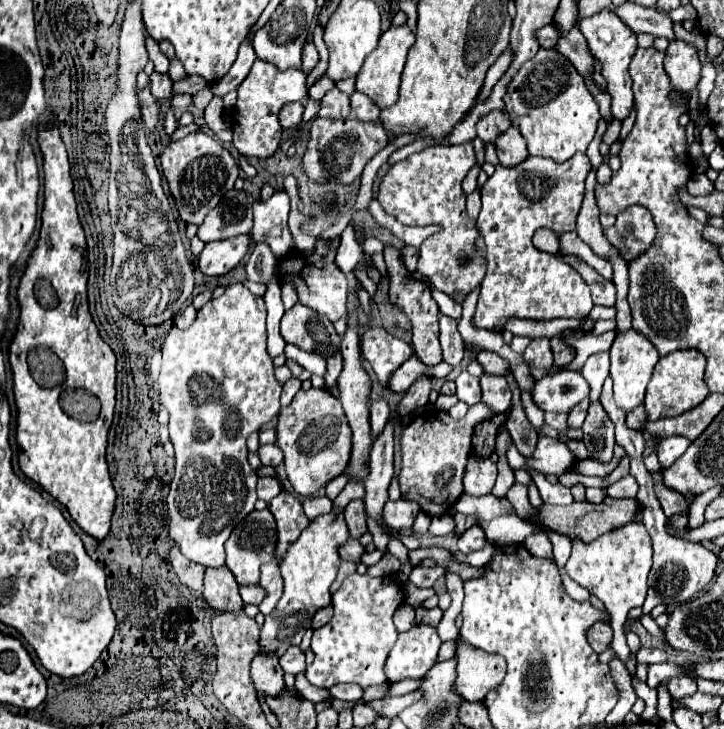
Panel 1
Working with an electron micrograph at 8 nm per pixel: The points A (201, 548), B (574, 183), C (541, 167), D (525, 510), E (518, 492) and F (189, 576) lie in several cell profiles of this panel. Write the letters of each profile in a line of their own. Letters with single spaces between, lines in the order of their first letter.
A
B C
D E
F

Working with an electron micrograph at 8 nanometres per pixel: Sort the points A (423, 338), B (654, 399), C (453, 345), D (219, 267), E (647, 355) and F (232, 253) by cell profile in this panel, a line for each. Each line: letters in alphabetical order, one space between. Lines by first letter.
A
B
C
D F
E

